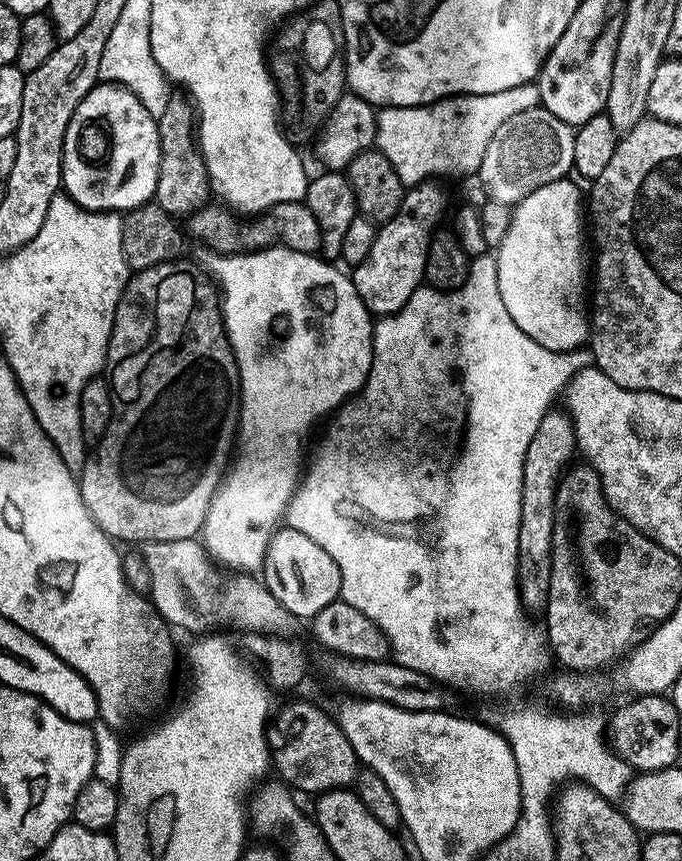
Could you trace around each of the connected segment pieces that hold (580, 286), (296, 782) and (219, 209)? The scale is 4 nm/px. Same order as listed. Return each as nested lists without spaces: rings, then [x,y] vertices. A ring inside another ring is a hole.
[[[572,178],[560,179],[550,182],[534,190],[526,198],[522,198],[512,208],[512,217],[510,218],[510,226],[506,230],[506,238],[502,238],[498,251],[495,253],[496,265],[498,266],[498,291],[502,293],[502,302],[509,312],[510,318],[514,318],[514,322],[518,322],[518,330],[522,330],[526,334],[530,334],[530,338],[534,338],[534,342],[538,342],[538,346],[546,346],[546,350],[551,352],[576,352],[580,347],[587,345],[590,340],[590,268],[584,265],[584,236],[586,240],[586,200],[580,196],[580,188],[575,184],[577,181]]]
[[[296,704],[278,716],[270,736],[270,760],[274,772],[281,776],[277,777],[289,789],[319,794],[335,788],[348,788],[355,781],[358,775],[356,755],[346,734],[329,713],[327,716],[316,704]]]
[[[295,200],[269,208],[259,217],[257,224],[235,224],[233,213],[224,206],[205,206],[193,212],[187,221],[187,231],[208,243],[209,249],[221,254],[236,254],[241,250],[259,250],[279,242],[283,247],[299,252],[319,253],[322,242],[322,229],[318,226],[318,218],[310,214],[307,204]]]

